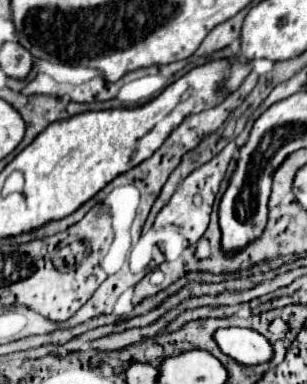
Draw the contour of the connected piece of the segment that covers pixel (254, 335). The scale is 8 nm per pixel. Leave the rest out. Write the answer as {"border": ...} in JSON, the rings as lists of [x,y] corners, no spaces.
{"border":[[[223,328],[215,332],[215,340],[223,354],[245,366],[265,364],[273,358],[271,342],[251,328]]]}

